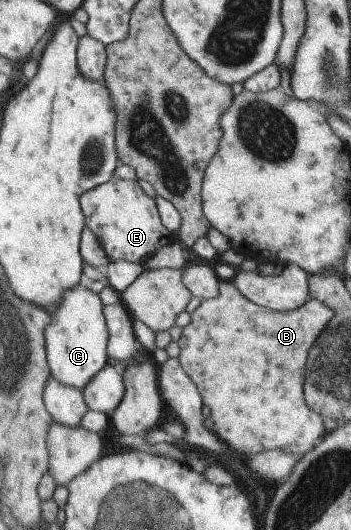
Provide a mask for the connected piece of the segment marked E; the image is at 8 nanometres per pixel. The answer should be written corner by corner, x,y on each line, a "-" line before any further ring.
114,176
109,182
105,182
84,194
82,196
82,207
86,216
86,227
89,227
97,235
111,262
117,262
121,259
126,262
144,263
149,256
154,255
159,249
176,240
176,236
167,229
161,220
156,199
149,197
137,180
124,181

